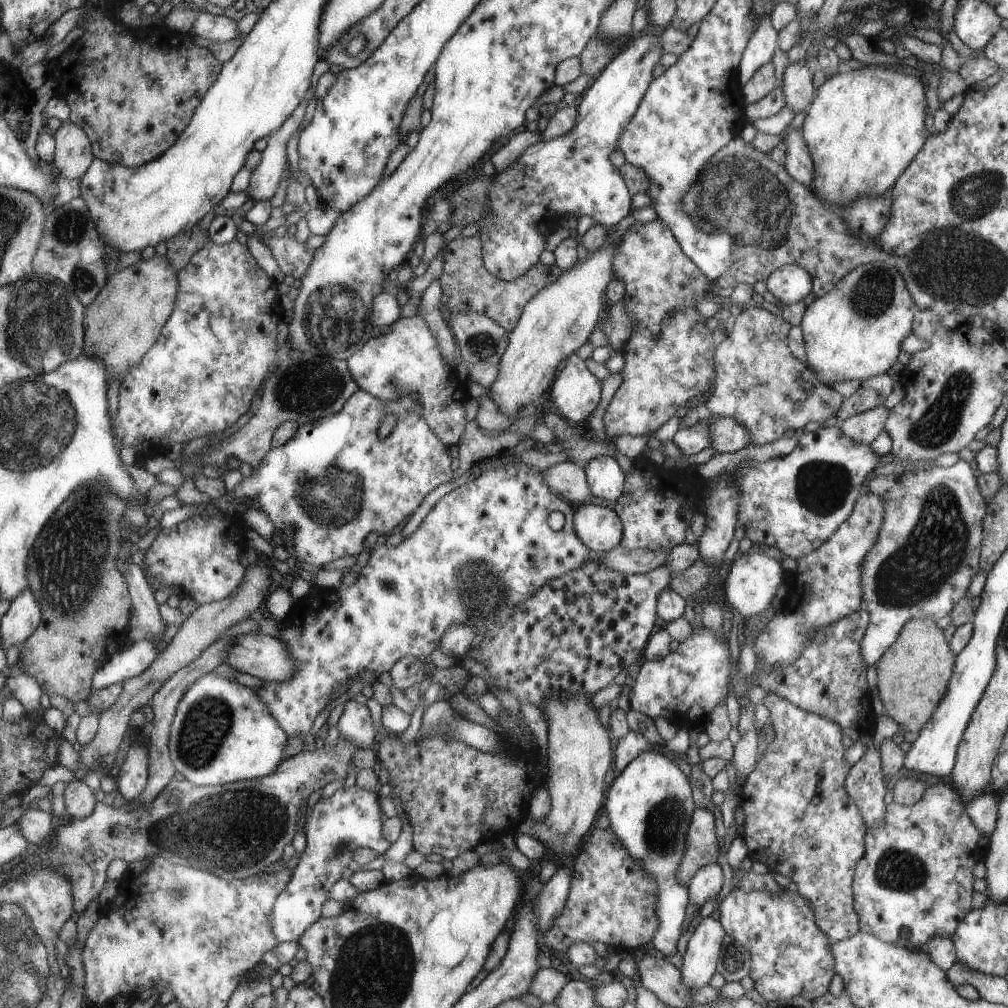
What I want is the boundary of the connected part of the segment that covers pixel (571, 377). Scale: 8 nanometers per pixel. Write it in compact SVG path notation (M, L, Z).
M576 356L567 358L565 362L567 364L557 374L549 396L562 419L574 424L586 419L596 408L602 382L582 366Z

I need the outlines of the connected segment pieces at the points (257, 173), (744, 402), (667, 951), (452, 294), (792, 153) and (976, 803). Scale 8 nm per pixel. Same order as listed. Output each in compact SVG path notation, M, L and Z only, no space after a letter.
M306 101L301 102L279 129L270 133L267 146L260 153L259 164L253 168L245 194L247 199L270 200L275 194L285 166L288 166L286 144L298 130L305 114Z
M748 304L742 308L741 313L734 318L730 332L717 346L717 352L713 356L716 374L713 378L713 392L704 403L705 407L716 415L730 417L745 426L751 438L749 445L752 446L769 444L804 427L808 422L820 423L836 417L844 397L837 390L821 384L805 362L799 362L789 354L783 336L787 336L791 325L766 305L758 308Z
M645 750L631 760L619 776L613 779L605 796L603 812L609 818L609 828L625 847L625 852L641 862L641 868L653 878L657 890L657 931L651 944L662 958L675 952L681 936L683 908L687 904L687 888L679 886L675 870L685 854L687 832L693 815L692 790L683 772L661 754Z
M477 235L471 238L458 237L451 242L445 243L441 250L441 275L438 277L438 282L441 286L441 298L439 298L439 309L443 318L447 316L447 312L477 312L483 314L487 318L491 318L498 326L501 326L506 332L511 333L519 321L524 307L528 305L528 301L536 294L553 284L561 274L561 270L555 265L544 266L539 262L531 266L521 276L517 276L515 280L500 280L494 278L488 272L488 268L484 266L483 246Z
M787 130L782 140L787 148L784 163L786 174L789 174L795 183L809 189L813 182L813 160L802 138L801 130Z
M987 792L973 796L973 802L967 802L967 806L964 806L965 813L972 825L976 826L976 830L981 832L981 838L984 842L995 826L997 808L998 797L993 793L987 794Z

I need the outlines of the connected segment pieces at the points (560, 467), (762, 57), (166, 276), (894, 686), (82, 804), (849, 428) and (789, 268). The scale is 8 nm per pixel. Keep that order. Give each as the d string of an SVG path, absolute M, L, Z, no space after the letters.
M562 462L543 470L543 484L565 498L566 502L581 505L591 494L587 488L584 470L573 462Z
M765 15L757 25L757 34L749 38L749 50L745 50L745 58L741 58L741 70L737 70L737 78L741 78L741 87L759 66L771 62L776 48L777 33L771 26L770 17Z
M154 253L146 260L116 271L87 308L84 354L101 358L109 379L118 377L121 381L160 337L160 331L172 315L176 294L177 271L165 256Z
M911 619L905 622L896 641L881 654L875 666L879 699L886 716L904 731L921 731L952 681L955 662L956 654L947 648L943 632L935 626L935 621Z
M76 778L65 786L63 797L66 803L66 812L71 819L75 820L89 818L98 804L95 792Z
M877 406L839 422L839 431L857 444L869 445L883 431L887 416L888 410Z
M785 264L773 270L764 283L766 290L778 299L778 303L792 305L810 294L812 275L797 264Z

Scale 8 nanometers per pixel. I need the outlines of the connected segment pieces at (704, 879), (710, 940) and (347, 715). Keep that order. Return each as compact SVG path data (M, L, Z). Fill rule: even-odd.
M715 862L701 866L689 880L689 904L700 908L708 900L715 899L722 886L723 874Z
M706 917L695 926L689 936L687 948L682 955L681 982L687 990L699 990L707 986L716 973L716 965L720 959L721 942L726 936L724 928L717 920Z
M351 699L345 702L336 726L339 734L343 734L355 746L359 746L362 749L375 747L378 738L373 731L371 714L367 706L357 704Z

